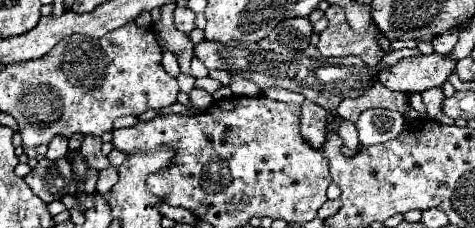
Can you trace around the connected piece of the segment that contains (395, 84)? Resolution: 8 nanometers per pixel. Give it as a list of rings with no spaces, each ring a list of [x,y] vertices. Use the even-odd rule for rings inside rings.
[[[444,54],[412,56],[400,60],[390,70],[380,70],[378,82],[390,90],[400,92],[424,92],[442,86],[448,76],[456,70],[456,60]]]

